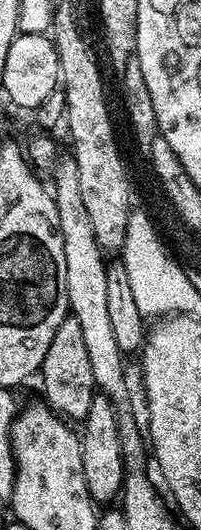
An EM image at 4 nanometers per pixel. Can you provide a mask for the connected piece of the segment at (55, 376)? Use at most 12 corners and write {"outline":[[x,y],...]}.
{"outline":[[58,323],[40,365],[42,397],[83,422],[98,390],[82,326]]}

